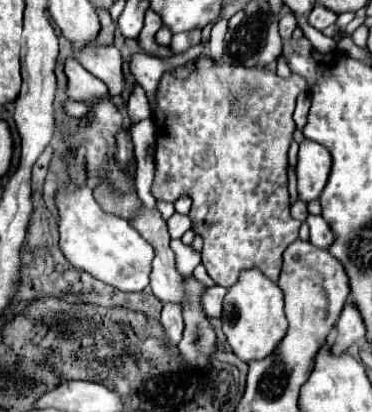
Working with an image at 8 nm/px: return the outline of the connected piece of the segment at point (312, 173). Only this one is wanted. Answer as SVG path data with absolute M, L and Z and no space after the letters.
M305 140L299 146L299 162L297 162L297 190L299 200L305 204L319 200L331 172L331 154L325 146Z

